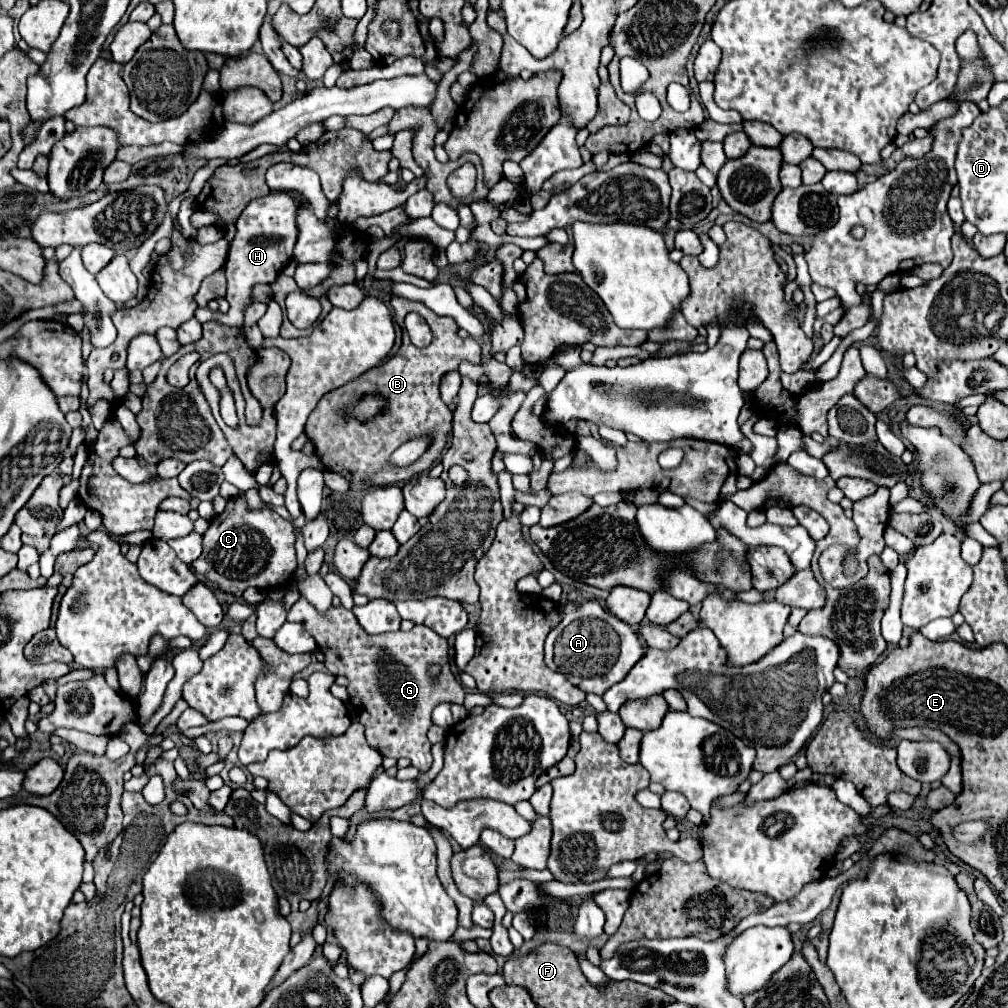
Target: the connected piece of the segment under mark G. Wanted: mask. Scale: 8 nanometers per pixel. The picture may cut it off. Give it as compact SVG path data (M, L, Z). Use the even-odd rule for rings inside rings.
M301 596L287 614L289 622L299 622L315 638L325 654L325 666L331 674L347 676L349 704L365 726L365 738L371 748L387 758L409 758L417 770L429 770L433 764L427 730L433 726L431 712L439 702L463 702L465 688L455 680L449 668L447 640L423 624L413 630L367 634L355 614L337 608L337 616L319 616ZM427 666L441 666L439 678L427 678Z

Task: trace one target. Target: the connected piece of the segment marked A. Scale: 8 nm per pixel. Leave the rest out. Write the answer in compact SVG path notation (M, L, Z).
M595 600L559 604L559 618L559 624L549 632L545 642L545 664L551 670L563 672L583 692L601 696L607 688L621 682L645 654L637 632Z

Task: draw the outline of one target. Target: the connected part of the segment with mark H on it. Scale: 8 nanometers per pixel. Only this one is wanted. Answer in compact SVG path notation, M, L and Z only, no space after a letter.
M269 192L263 198L251 200L237 220L237 234L231 242L225 274L227 274L227 300L231 304L227 314L207 314L207 308L197 308L195 316L199 322L219 320L225 326L243 326L243 308L251 302L251 286L257 282L271 284L283 272L287 262L293 258L297 242L295 214L305 208L305 202L293 198L289 192Z

